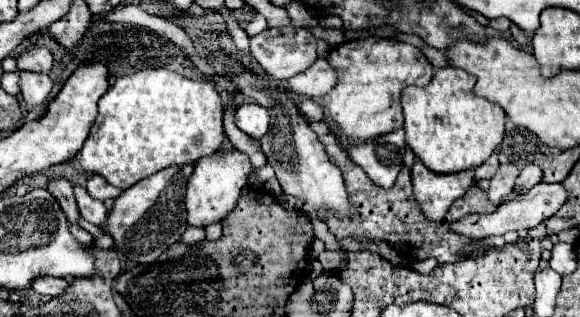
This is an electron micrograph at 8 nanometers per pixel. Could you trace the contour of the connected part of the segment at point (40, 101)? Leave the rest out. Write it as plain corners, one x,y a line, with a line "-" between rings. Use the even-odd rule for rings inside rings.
21,72
21,98
29,110
43,106
47,102
47,96
53,88
53,82
47,74
35,74
35,72

